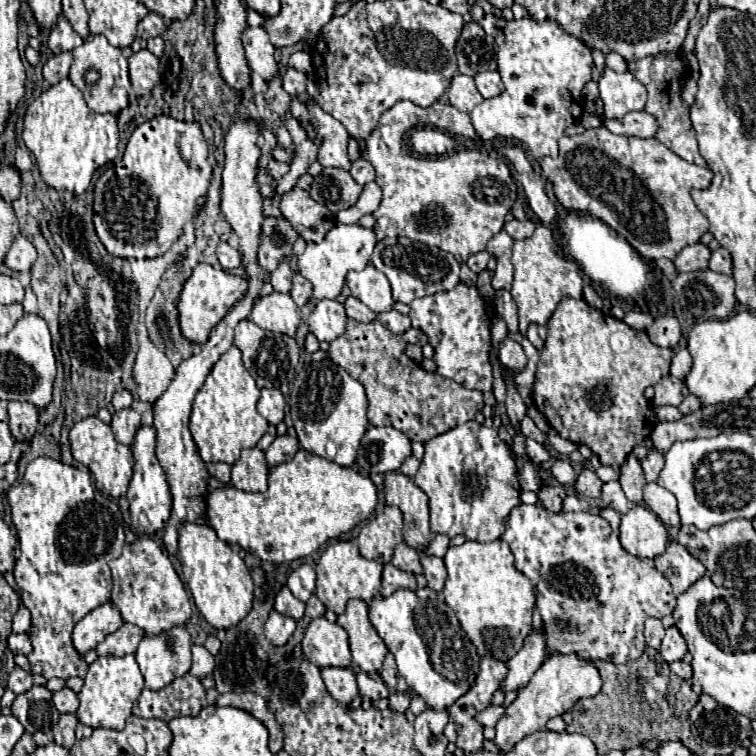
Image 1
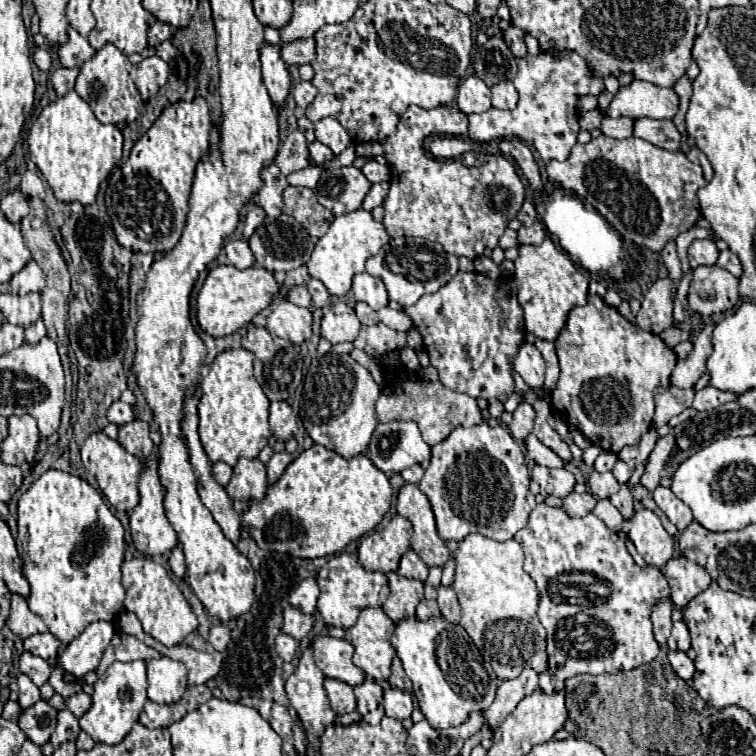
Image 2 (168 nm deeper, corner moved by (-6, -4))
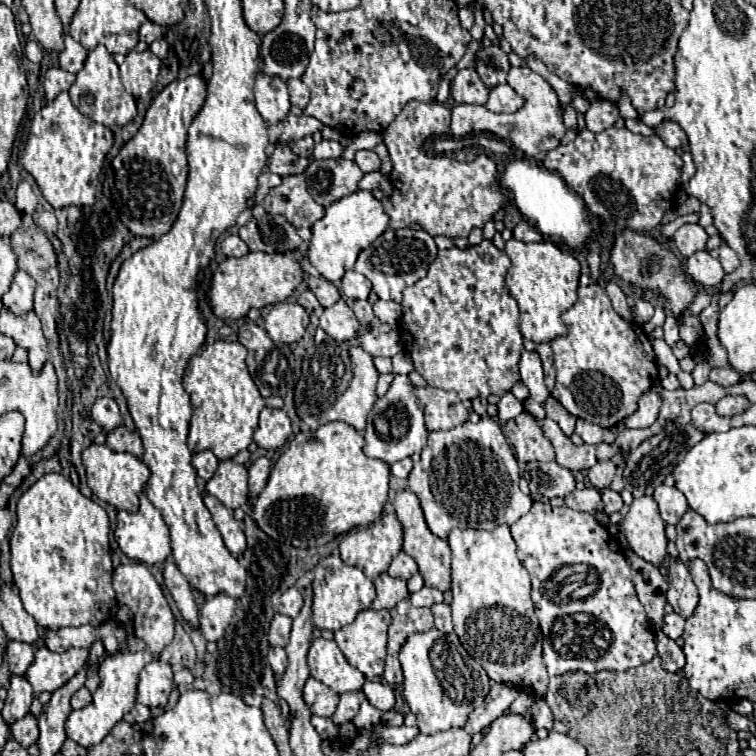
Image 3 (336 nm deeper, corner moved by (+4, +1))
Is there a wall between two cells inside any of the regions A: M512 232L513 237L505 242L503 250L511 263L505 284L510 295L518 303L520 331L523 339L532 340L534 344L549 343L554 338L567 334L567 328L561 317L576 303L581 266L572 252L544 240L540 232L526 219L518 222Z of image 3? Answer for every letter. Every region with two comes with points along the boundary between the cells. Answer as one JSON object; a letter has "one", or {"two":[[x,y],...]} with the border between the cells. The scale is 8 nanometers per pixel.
{"A":{"two":[[513,237],[526,242],[543,239]]}}

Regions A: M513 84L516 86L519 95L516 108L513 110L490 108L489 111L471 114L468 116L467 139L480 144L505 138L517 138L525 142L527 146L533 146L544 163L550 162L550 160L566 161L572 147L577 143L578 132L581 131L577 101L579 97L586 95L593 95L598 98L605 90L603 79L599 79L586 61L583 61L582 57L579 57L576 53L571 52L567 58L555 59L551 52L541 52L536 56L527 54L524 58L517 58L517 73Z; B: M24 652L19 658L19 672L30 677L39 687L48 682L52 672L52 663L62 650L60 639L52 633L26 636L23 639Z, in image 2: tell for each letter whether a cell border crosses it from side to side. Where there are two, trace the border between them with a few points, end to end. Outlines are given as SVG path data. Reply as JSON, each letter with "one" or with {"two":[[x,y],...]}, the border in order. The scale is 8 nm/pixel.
{"A":"one","B":{"two":[[24,650],[41,656],[51,663]]}}

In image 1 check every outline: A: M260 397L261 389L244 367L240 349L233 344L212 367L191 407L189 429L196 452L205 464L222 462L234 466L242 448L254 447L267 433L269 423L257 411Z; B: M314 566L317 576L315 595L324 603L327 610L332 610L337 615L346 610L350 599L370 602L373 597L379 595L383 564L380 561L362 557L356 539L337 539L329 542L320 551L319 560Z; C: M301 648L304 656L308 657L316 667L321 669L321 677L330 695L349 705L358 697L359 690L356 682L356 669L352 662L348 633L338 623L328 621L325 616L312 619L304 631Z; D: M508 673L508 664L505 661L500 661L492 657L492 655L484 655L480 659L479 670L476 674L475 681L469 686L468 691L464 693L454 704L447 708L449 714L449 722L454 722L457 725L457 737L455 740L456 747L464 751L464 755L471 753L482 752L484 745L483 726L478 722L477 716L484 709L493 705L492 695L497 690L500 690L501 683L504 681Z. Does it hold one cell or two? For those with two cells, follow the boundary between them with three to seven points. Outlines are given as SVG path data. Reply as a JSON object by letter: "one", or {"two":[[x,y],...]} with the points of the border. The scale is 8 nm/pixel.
{"A":"one","B":"one","C":{"two":[[353,666],[325,666],[321,670]]},"D":"one"}

